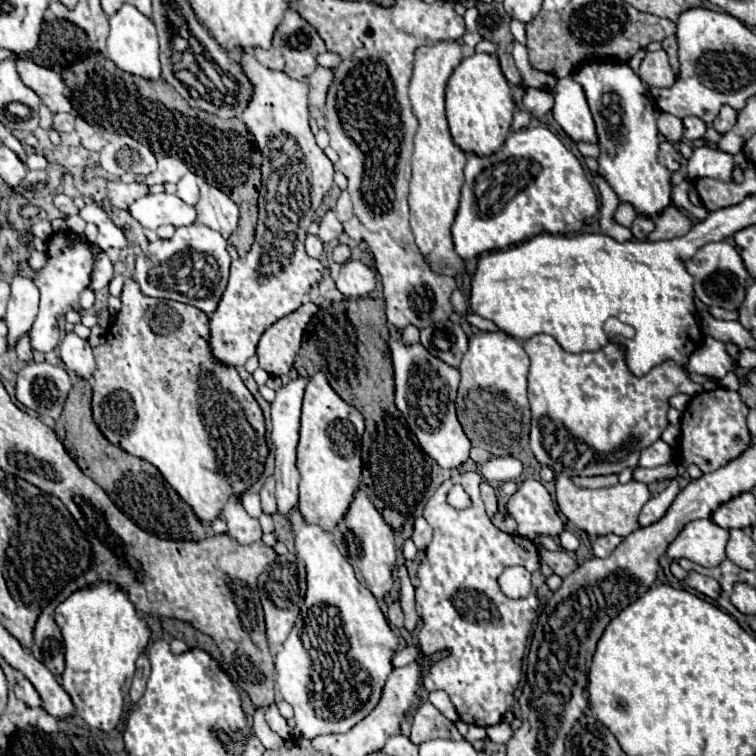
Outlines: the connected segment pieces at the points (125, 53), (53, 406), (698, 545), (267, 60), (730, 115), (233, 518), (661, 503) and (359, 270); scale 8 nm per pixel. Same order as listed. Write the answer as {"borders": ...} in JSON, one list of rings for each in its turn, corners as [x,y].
{"borders":[[[[124,4],[114,16],[110,16],[110,36],[106,56],[124,72],[142,76],[146,80],[160,78],[160,58],[158,58],[158,36],[150,18],[138,12],[134,6]]],[[[28,362],[18,372],[16,400],[40,416],[56,420],[62,414],[70,388],[72,382],[64,368],[46,362]]],[[[692,520],[672,540],[666,556],[670,560],[688,558],[704,568],[712,568],[726,558],[724,548],[728,536],[728,530],[716,526],[712,520]]],[[[292,8],[286,10],[284,14],[284,20],[282,24],[278,26],[276,34],[274,34],[274,42],[272,42],[272,48],[270,50],[262,50],[262,48],[254,48],[254,56],[256,60],[270,68],[270,70],[280,70],[284,74],[288,74],[290,78],[304,78],[304,76],[310,76],[316,68],[316,56],[320,52],[324,52],[326,46],[322,42],[322,38],[318,36],[318,32]]],[[[724,106],[724,108],[720,110],[720,114],[718,114],[718,118],[712,122],[714,130],[720,132],[720,134],[726,134],[726,132],[736,124],[736,116],[738,116],[738,112],[736,112],[734,108]]],[[[232,496],[228,500],[228,504],[222,510],[222,516],[226,518],[228,524],[228,534],[238,540],[238,544],[246,546],[252,542],[258,542],[262,538],[262,530],[260,530],[260,522],[252,516],[246,514],[246,510],[242,508],[240,500],[236,496]]],[[[670,480],[670,484],[642,508],[642,512],[640,512],[640,526],[648,526],[648,524],[654,524],[656,520],[660,520],[666,514],[666,510],[670,508],[670,504],[674,502],[678,490],[680,490],[678,482]]],[[[348,260],[340,270],[336,286],[346,298],[368,296],[376,288],[376,272],[364,262]]]]}

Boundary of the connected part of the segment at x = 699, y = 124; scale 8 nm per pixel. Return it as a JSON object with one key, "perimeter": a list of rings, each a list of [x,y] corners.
{"perimeter":[[[688,116],[682,122],[684,122],[684,138],[688,140],[696,140],[706,132],[706,124],[696,116]]]}

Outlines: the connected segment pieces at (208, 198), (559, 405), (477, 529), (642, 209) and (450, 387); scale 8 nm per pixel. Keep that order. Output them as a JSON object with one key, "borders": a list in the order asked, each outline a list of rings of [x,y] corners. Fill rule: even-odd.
{"borders":[[[[202,184],[200,188],[200,196],[196,202],[196,224],[204,224],[212,230],[218,230],[224,238],[228,238],[238,224],[238,204],[224,194],[222,190],[210,186],[210,184]]],[[[536,334],[532,338],[528,338],[524,342],[524,350],[526,354],[530,356],[530,374],[528,374],[528,400],[530,400],[530,406],[532,406],[532,432],[530,432],[530,450],[532,454],[536,456],[538,462],[550,466],[556,474],[566,474],[566,476],[600,476],[600,474],[620,474],[624,468],[636,468],[638,466],[638,460],[640,460],[640,452],[644,448],[648,448],[650,444],[654,444],[660,434],[664,432],[664,428],[668,426],[668,420],[666,420],[666,412],[668,412],[668,400],[670,396],[674,394],[688,394],[688,396],[694,396],[698,392],[702,392],[704,388],[700,384],[694,384],[688,374],[676,366],[674,362],[664,362],[656,368],[652,368],[646,376],[642,378],[636,378],[630,374],[626,362],[624,362],[624,350],[622,346],[618,344],[606,344],[602,350],[598,352],[580,352],[580,354],[570,354],[562,349],[562,347],[548,334]]],[[[462,472],[452,476],[450,480],[444,480],[440,488],[434,492],[436,498],[436,512],[432,500],[428,500],[428,508],[424,510],[426,522],[434,530],[434,538],[430,546],[424,552],[424,558],[418,564],[418,586],[416,586],[416,610],[422,618],[422,626],[418,628],[418,642],[422,648],[422,654],[430,656],[436,650],[448,648],[450,656],[440,660],[438,664],[428,668],[428,674],[424,676],[424,688],[428,692],[432,690],[444,690],[448,692],[452,704],[456,706],[456,712],[460,714],[460,720],[466,722],[466,714],[470,714],[476,720],[482,720],[480,726],[494,726],[502,720],[506,712],[514,710],[514,690],[522,676],[522,658],[528,642],[528,634],[532,630],[532,620],[536,618],[538,610],[538,598],[536,590],[546,582],[546,578],[540,572],[540,558],[538,548],[532,540],[522,538],[518,534],[506,534],[500,532],[492,520],[484,512],[484,502],[480,498],[480,482],[484,478],[478,472]],[[452,484],[462,484],[464,490],[472,498],[472,506],[466,510],[454,510],[446,502],[446,492],[452,488]],[[508,566],[524,566],[528,572],[532,572],[532,592],[522,600],[510,600],[502,594],[498,586],[498,576]]],[[[594,60],[594,64],[582,64],[572,76],[582,84],[596,122],[600,144],[598,164],[606,182],[618,194],[620,202],[630,202],[638,214],[660,214],[672,204],[672,184],[668,168],[658,164],[658,110],[652,104],[650,90],[642,84],[628,62],[618,64],[618,60]]],[[[400,332],[390,334],[390,350],[396,376],[396,404],[408,422],[408,428],[418,438],[422,450],[444,470],[460,468],[470,456],[470,440],[462,432],[456,418],[454,400],[460,382],[460,372],[424,350],[422,344],[404,346]]]]}

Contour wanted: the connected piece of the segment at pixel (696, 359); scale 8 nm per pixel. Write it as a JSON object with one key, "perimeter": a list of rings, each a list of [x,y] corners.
{"perimeter":[[[706,338],[704,346],[698,348],[688,362],[688,372],[700,374],[700,376],[708,376],[710,380],[714,380],[716,384],[720,384],[720,380],[734,370],[734,358],[726,352],[724,344],[714,340],[714,338]]]}

